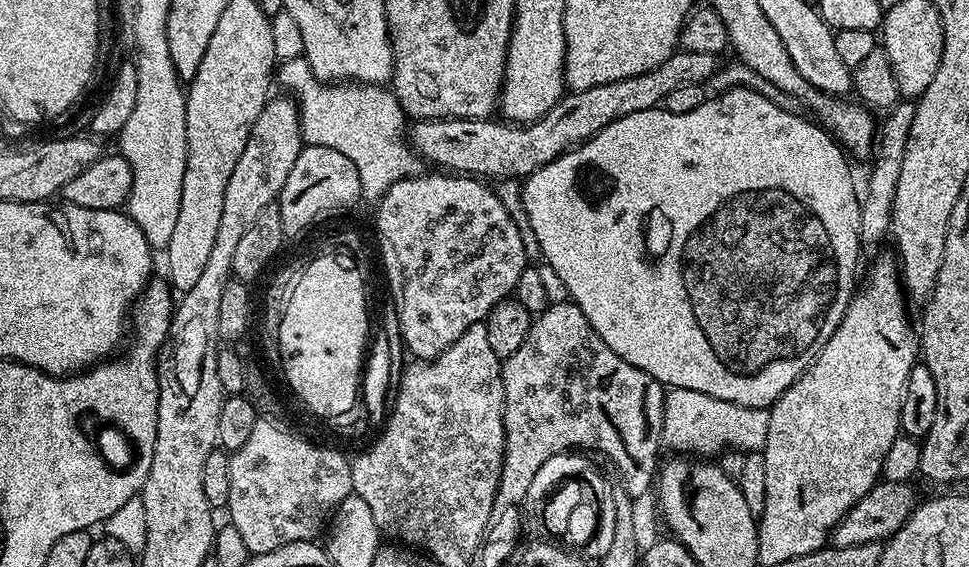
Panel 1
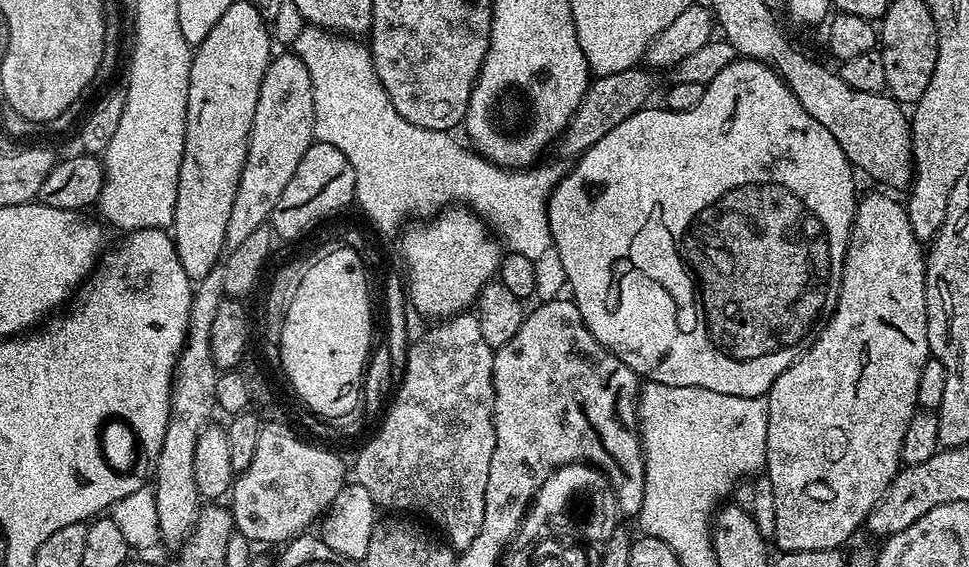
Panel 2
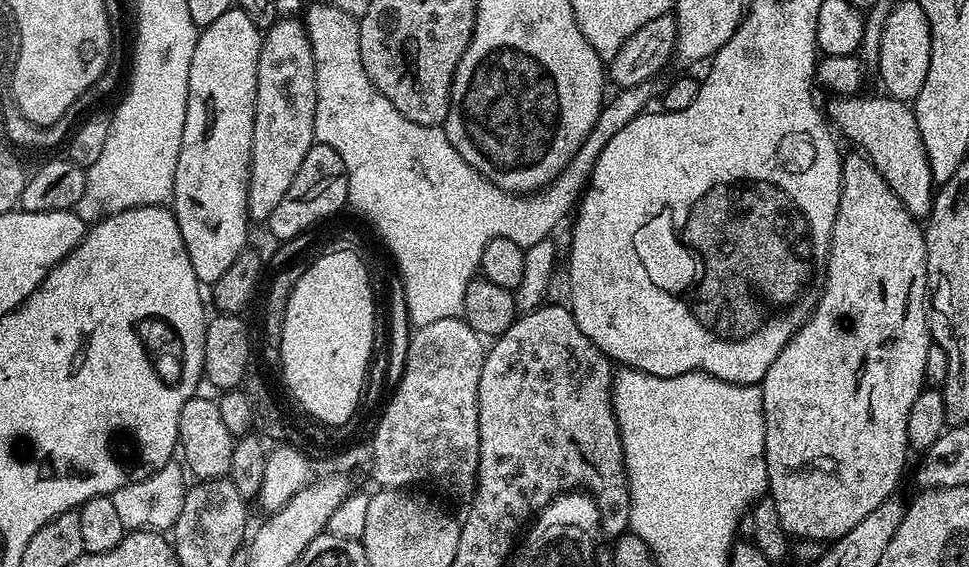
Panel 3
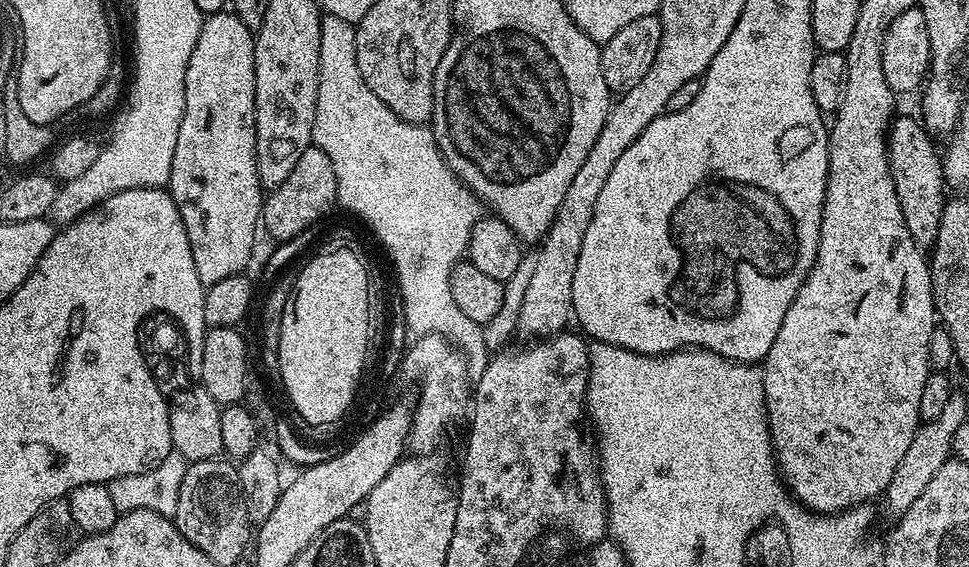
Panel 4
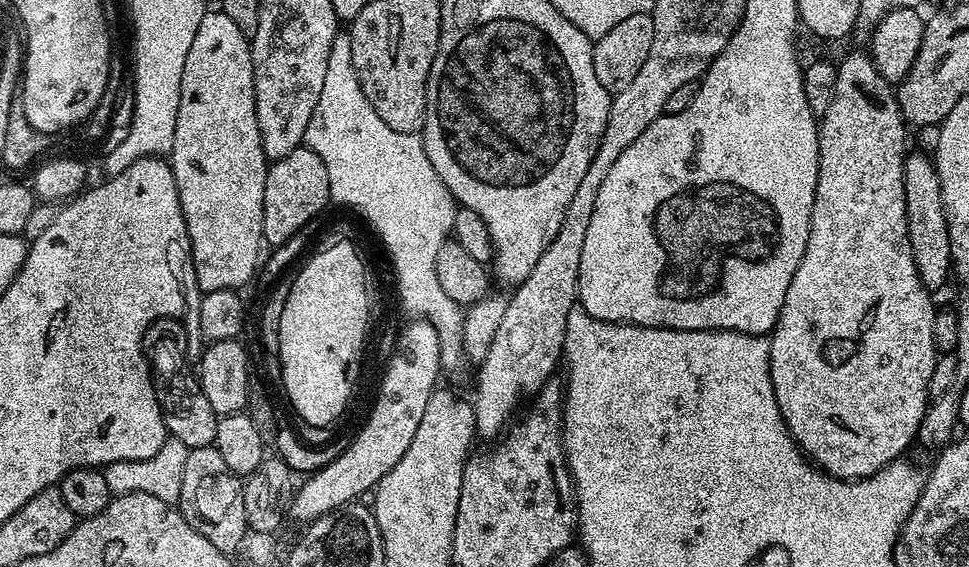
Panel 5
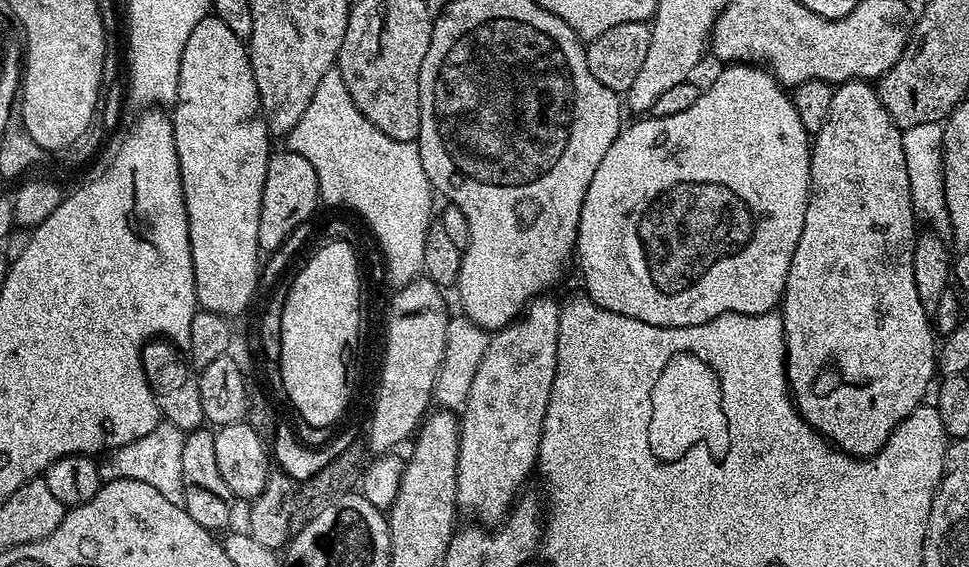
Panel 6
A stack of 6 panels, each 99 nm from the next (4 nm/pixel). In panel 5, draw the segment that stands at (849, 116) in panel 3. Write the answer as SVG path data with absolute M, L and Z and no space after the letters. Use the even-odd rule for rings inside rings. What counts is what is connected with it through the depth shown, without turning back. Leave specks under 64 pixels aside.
M920 150L915 151L909 151L904 158L906 226L910 250L914 254L914 270L918 270L918 278L922 278L929 290L937 290L952 276L950 230L946 226L946 210L942 210L942 190L933 157Z

